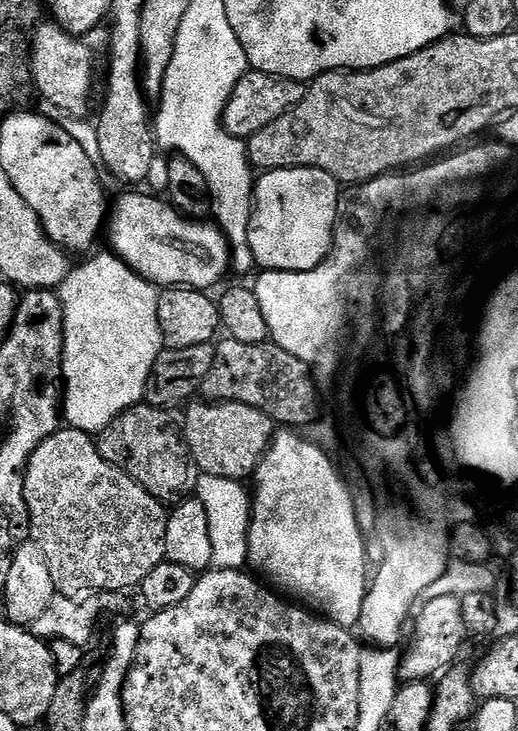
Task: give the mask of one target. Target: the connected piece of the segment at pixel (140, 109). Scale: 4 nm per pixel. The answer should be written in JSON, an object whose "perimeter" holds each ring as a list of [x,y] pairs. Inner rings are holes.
{"perimeter":[[[133,10],[128,20],[117,26],[116,36],[120,41],[113,46],[112,61],[108,64],[108,93],[96,120],[96,148],[100,151],[99,163],[108,167],[110,175],[120,180],[140,180],[152,168],[154,136],[150,131],[150,114],[144,106],[146,98],[138,77],[138,67],[142,62],[139,11]]]}

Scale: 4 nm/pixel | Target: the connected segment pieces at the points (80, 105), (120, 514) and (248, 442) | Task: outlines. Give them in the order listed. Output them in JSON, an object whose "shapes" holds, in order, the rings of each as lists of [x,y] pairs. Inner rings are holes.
{"shapes":[[[[41,22],[30,37],[30,63],[32,65],[32,83],[38,96],[41,96],[52,108],[65,112],[68,116],[84,116],[88,112],[88,103],[92,100],[92,52],[83,44],[83,39],[73,33],[65,32],[55,22]]],[[[61,427],[60,431],[50,438],[46,438],[34,450],[34,454],[28,459],[24,480],[24,498],[28,507],[30,536],[35,543],[42,546],[42,550],[46,554],[46,562],[50,566],[50,578],[54,578],[54,586],[57,593],[71,598],[79,597],[77,596],[79,592],[82,592],[81,594],[100,592],[123,593],[125,591],[124,588],[135,589],[146,578],[146,574],[150,574],[150,570],[154,570],[154,566],[165,563],[164,524],[162,523],[166,516],[165,505],[161,501],[154,499],[138,482],[134,482],[134,478],[130,478],[120,468],[116,468],[110,462],[103,460],[100,456],[97,441],[89,433],[80,432],[77,428]]],[[[195,402],[187,405],[188,413],[184,416],[184,428],[182,424],[182,439],[187,447],[188,454],[193,465],[196,464],[205,476],[217,476],[228,480],[243,481],[244,476],[251,477],[255,471],[258,459],[264,455],[270,441],[273,439],[274,425],[268,417],[258,410],[254,410],[245,404],[226,404],[223,402]]]]}

